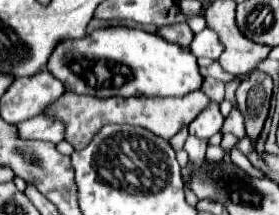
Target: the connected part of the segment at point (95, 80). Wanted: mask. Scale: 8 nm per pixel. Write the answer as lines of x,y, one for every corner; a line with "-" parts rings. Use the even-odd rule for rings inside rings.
127,27
99,29
79,41
63,41
49,57
47,69
67,91
93,97
183,97
199,91
203,75
187,47
167,43
155,33

